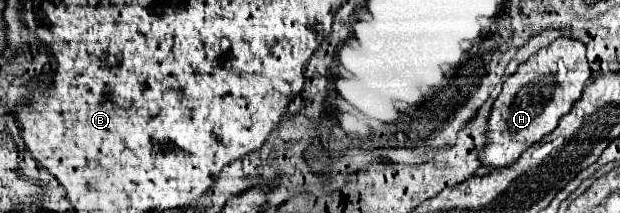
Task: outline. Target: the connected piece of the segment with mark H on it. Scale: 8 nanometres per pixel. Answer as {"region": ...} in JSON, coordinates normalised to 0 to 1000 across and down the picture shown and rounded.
{"region":[[[898,178],[892,207],[873,225],[847,300],[840,300],[834,338],[811,385],[811,423],[795,488],[785,676],[776,714],[779,779],[815,789],[815,770],[827,770],[827,751],[834,751],[847,695],[892,620],[902,554],[911,545],[937,460],[950,357],[953,319],[944,263],[944,216],[918,178]]]}

